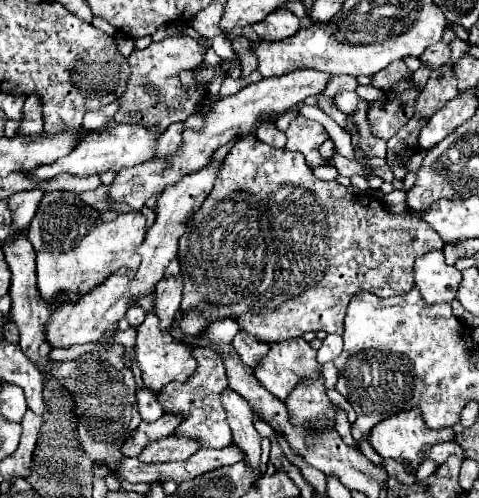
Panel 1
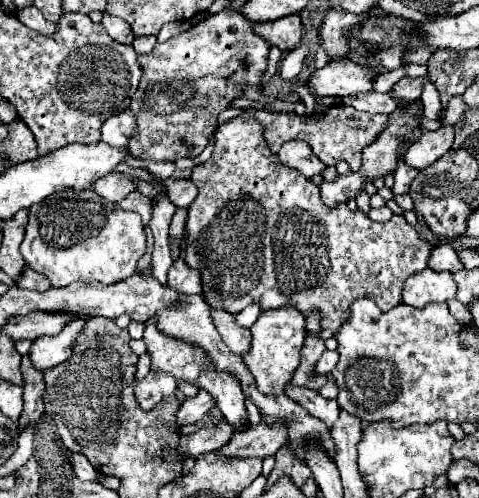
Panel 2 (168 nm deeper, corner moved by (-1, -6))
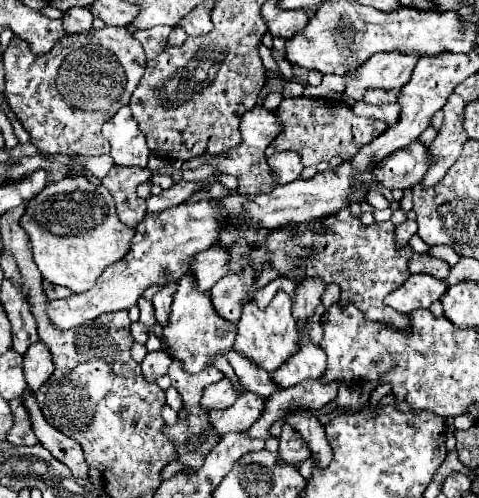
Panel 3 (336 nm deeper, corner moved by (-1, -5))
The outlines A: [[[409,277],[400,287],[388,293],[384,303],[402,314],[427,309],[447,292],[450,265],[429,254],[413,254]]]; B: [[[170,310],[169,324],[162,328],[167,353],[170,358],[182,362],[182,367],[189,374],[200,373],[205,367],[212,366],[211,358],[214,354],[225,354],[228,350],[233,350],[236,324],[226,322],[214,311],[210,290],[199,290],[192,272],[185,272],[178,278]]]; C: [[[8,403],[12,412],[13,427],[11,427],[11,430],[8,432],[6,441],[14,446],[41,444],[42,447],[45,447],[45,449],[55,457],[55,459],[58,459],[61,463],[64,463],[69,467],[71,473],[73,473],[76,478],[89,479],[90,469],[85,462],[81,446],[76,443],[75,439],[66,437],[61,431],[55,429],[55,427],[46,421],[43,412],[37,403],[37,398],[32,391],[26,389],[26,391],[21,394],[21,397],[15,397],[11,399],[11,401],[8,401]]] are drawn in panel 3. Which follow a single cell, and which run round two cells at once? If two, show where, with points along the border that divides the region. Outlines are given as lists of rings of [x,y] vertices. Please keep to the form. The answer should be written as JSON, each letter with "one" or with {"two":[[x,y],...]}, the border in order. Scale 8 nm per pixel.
{"A":{"two":[[410,274],[431,274],[445,280]]},"B":"one","C":{"two":[[21,397],[23,406],[28,413],[32,432],[38,443]]}}

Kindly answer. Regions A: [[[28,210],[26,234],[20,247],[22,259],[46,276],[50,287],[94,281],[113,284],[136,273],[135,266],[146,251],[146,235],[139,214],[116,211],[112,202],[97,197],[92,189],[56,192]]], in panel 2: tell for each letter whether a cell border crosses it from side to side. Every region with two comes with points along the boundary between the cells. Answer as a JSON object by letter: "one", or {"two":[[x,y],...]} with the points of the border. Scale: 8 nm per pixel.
{"A":"one"}

